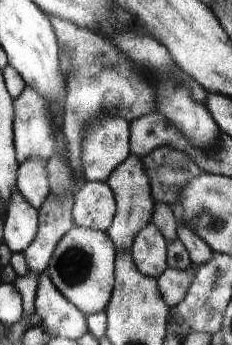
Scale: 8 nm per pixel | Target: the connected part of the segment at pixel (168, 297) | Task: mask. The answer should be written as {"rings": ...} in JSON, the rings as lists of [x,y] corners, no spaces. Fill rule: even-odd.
{"rings":[[[194,263],[184,271],[167,266],[163,275],[157,279],[161,296],[172,309],[184,299],[188,286],[194,284],[198,268]]]}

